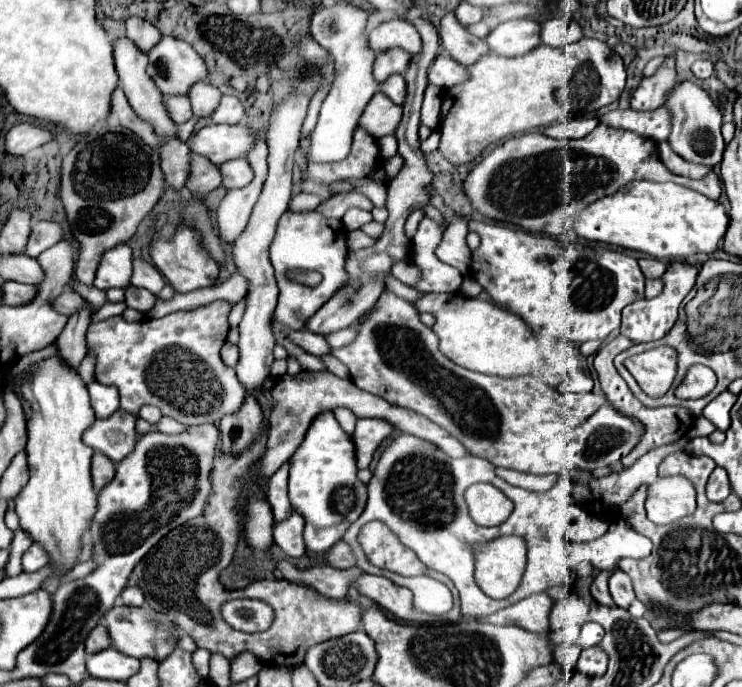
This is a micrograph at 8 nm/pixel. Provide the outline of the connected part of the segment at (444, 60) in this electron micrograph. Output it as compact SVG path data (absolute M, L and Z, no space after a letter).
M438 55L434 61L432 61L432 67L428 71L428 81L430 85L436 85L436 87L442 87L442 89L448 89L448 87L454 87L456 83L462 83L464 79L468 79L468 73L466 69L454 61L452 57L448 55Z

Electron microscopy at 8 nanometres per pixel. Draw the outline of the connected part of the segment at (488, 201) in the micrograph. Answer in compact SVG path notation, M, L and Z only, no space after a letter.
M598 123L598 127L582 139L552 139L542 133L508 139L470 171L464 181L464 191L474 209L488 219L558 237L562 233L572 233L574 213L602 197L614 195L632 181L672 181L710 199L718 199L722 193L720 177L714 171L702 179L674 175L660 161L656 141L604 123Z

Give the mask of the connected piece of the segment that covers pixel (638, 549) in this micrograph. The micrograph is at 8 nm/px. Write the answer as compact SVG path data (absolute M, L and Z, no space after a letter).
M620 521L610 523L610 529L606 531L606 535L594 541L570 543L570 545L578 561L588 561L598 571L614 569L618 565L618 559L622 557L642 559L652 553L652 543L644 535L632 531Z

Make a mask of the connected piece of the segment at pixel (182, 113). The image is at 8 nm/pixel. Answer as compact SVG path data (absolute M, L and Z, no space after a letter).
M164 95L164 101L166 101L168 115L170 115L170 117L172 117L172 121L176 121L178 125L180 125L180 123L186 123L186 121L190 121L190 119L192 119L190 101L188 101L184 95L178 95L178 97Z

